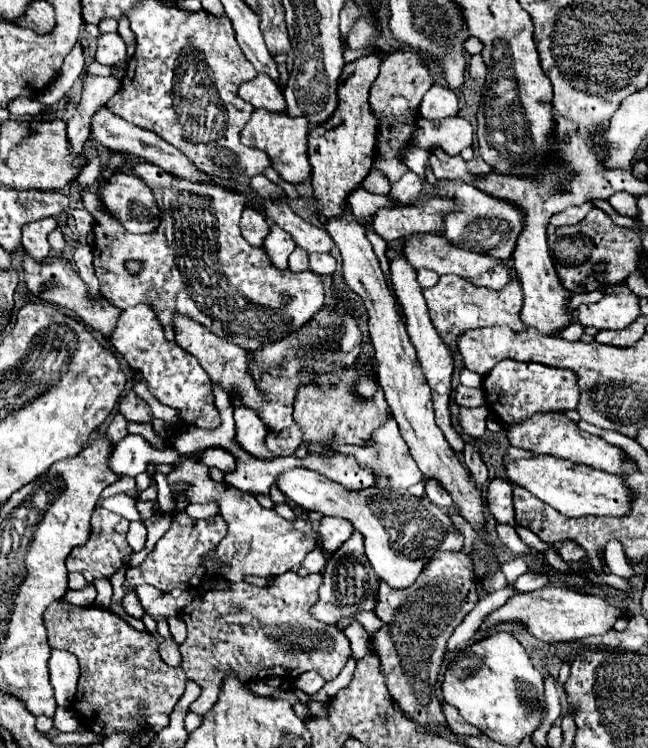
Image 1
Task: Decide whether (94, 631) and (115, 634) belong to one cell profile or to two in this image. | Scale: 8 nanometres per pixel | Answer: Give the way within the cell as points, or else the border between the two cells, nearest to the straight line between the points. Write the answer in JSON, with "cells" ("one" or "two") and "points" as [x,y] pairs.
{"cells":"one","points":[[104,639]]}

